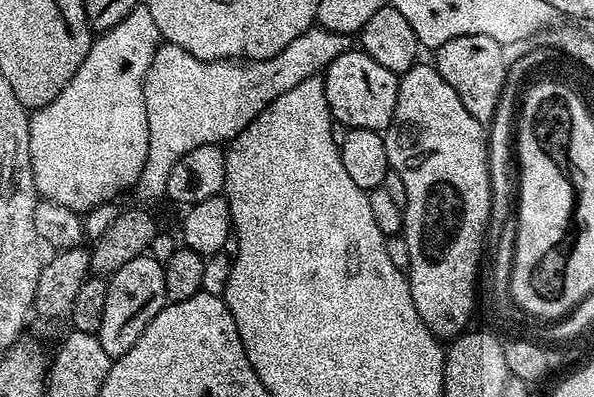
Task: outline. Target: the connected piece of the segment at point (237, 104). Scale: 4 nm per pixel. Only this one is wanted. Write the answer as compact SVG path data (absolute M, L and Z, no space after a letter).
M320 26L308 28L303 34L299 34L299 38L295 38L295 42L291 42L279 54L275 54L266 60L200 60L195 58L195 54L187 54L187 50L183 50L183 46L175 46L174 44L160 43L155 50L155 58L151 58L151 66L145 72L145 81L143 82L143 102L147 106L147 130L149 131L149 145L147 146L147 162L143 166L143 174L137 180L135 185L135 193L137 192L138 201L149 202L145 200L162 199L167 192L167 182L171 175L171 170L175 164L179 162L179 158L183 158L185 154L191 152L195 147L203 146L204 144L224 145L226 142L233 140L237 135L244 130L248 124L261 111L266 108L271 102L275 102L275 98L279 98L279 94L287 94L287 90L295 90L295 86L299 86L299 82L307 82L307 78L324 73L325 67L331 62L335 62L335 58L339 58L339 54L350 51L350 37L332 32Z

